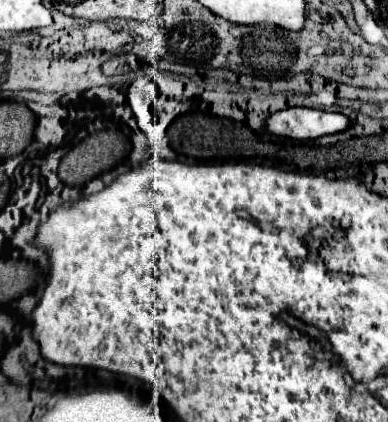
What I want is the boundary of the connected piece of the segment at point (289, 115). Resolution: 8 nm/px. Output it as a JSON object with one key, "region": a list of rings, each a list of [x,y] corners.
{"region":[[[292,107],[274,113],[266,121],[270,135],[290,139],[318,139],[324,135],[336,135],[352,127],[350,117],[342,113],[330,113],[308,107]]]}

